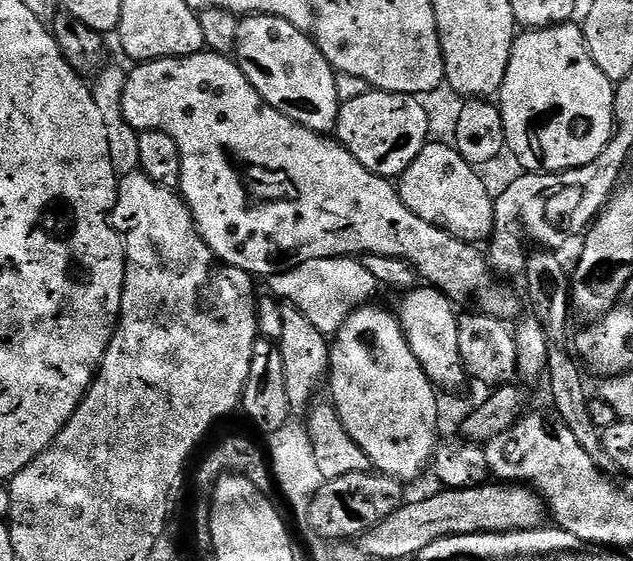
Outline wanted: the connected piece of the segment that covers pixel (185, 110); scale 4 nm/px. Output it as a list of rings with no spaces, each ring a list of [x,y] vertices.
[[[201,51],[189,57],[167,57],[157,61],[146,61],[137,64],[133,69],[136,70],[133,73],[129,72],[124,79],[122,111],[126,123],[130,123],[130,127],[134,127],[137,131],[145,129],[162,131],[166,135],[170,135],[170,139],[174,139],[174,143],[178,143],[178,151],[182,151],[182,179],[178,192],[187,203],[202,239],[210,247],[210,251],[216,256],[217,261],[235,269],[241,269],[243,273],[249,274],[253,278],[270,279],[274,275],[290,271],[302,263],[310,263],[310,259],[382,255],[390,259],[405,261],[407,265],[416,270],[423,280],[424,277],[428,280],[425,282],[431,288],[442,291],[447,297],[452,298],[453,302],[461,303],[460,301],[468,301],[472,297],[473,303],[477,305],[475,308],[479,312],[485,313],[487,317],[496,317],[500,321],[511,322],[517,316],[516,301],[508,294],[508,289],[504,286],[507,284],[492,272],[487,260],[482,256],[481,250],[480,253],[476,250],[479,248],[475,244],[459,241],[446,231],[434,227],[434,223],[426,223],[426,219],[418,219],[418,215],[414,215],[414,211],[410,211],[410,207],[406,207],[406,203],[402,203],[399,188],[389,178],[379,177],[366,171],[366,167],[362,167],[362,163],[358,163],[358,159],[354,159],[354,155],[350,155],[350,151],[346,151],[346,147],[339,141],[331,136],[315,133],[306,127],[296,125],[286,115],[282,115],[282,111],[274,111],[274,107],[267,105],[258,95],[258,91],[254,91],[250,79],[246,79],[239,64],[231,56],[223,57],[217,53]]]

